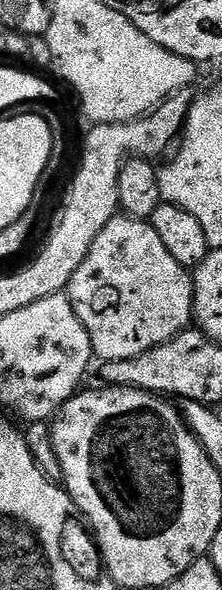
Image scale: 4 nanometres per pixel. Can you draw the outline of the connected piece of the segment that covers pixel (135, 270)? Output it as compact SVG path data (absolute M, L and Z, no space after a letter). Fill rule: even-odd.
M115 217L104 225L104 229L100 229L88 249L88 255L80 261L76 273L72 273L68 294L76 317L80 317L84 329L88 329L95 356L108 363L135 359L156 345L170 342L191 326L194 317L194 281L191 272L181 267L168 249L164 249L164 241L160 241L154 227L141 219Z

